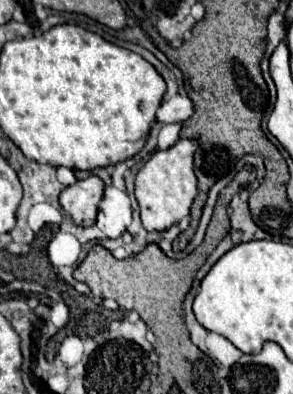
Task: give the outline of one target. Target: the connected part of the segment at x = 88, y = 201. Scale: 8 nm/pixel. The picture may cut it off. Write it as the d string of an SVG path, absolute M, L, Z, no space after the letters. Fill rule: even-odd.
M92 175L88 179L76 181L74 185L66 187L60 195L60 205L74 219L74 223L84 227L94 225L102 193L104 193L102 179Z

